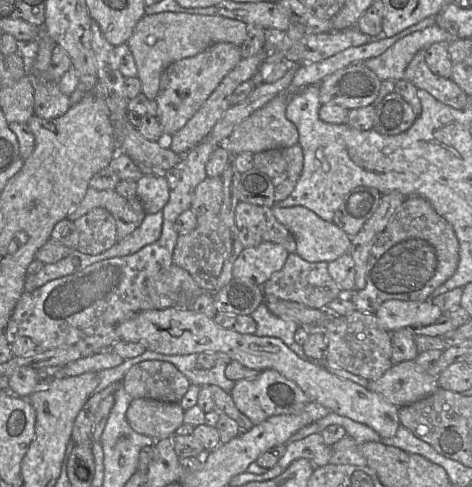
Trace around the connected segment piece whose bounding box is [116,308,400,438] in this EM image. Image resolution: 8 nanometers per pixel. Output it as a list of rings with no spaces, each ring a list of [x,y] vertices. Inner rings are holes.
[[[166,308],[161,310],[151,309],[139,312],[133,317],[123,321],[116,329],[117,335],[126,342],[140,343],[151,350],[165,355],[187,355],[203,352],[222,352],[229,356],[230,360],[237,361],[243,366],[256,371],[273,369],[287,379],[293,381],[306,394],[310,401],[314,401],[330,412],[350,418],[373,429],[381,437],[393,437],[400,421],[398,418],[399,407],[389,403],[381,395],[345,378],[338,377],[329,372],[318,361],[303,360],[292,351],[281,339],[276,337],[260,337],[255,334],[242,334],[237,331],[219,326],[213,319],[198,313],[190,308]]]

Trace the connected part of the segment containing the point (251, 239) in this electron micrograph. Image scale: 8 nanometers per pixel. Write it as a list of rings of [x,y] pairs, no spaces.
[[[239,202],[235,221],[244,248],[273,242],[281,244],[289,253],[296,253],[294,236],[276,219],[272,208]]]

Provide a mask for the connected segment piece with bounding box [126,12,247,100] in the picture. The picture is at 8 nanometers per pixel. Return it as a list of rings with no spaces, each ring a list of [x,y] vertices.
[[[161,12],[144,15],[136,24],[127,45],[133,55],[141,92],[149,100],[155,99],[163,71],[174,61],[192,57],[218,42],[241,46],[247,36],[247,25],[220,15],[197,15],[177,12]]]

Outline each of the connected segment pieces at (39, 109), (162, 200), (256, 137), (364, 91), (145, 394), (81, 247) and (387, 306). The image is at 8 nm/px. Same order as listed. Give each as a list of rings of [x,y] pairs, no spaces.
[[[34,80],[34,115],[54,119],[70,108],[70,97],[63,94],[58,82]]]
[[[144,174],[137,181],[137,197],[147,213],[162,211],[170,196],[169,184],[164,174]]]
[[[289,90],[278,94],[262,108],[252,113],[243,120],[219,146],[226,148],[231,154],[238,155],[242,152],[253,154],[272,149],[288,148],[299,143],[299,133],[296,126],[286,118],[286,107],[290,98],[298,90]]]
[[[364,63],[350,65],[325,78],[319,84],[321,105],[338,104],[348,110],[371,105],[376,100],[382,81]]]
[[[146,360],[133,365],[121,381],[121,386],[134,399],[145,398],[179,403],[191,382],[172,363]]]
[[[105,208],[92,209],[74,224],[78,231],[77,249],[84,254],[101,254],[118,241],[116,221]]]
[[[391,299],[383,302],[374,313],[380,329],[390,333],[411,327],[423,321],[432,321],[443,312],[433,302],[402,301]]]

